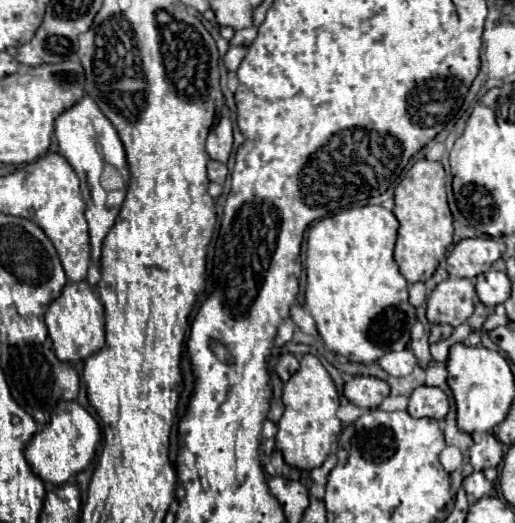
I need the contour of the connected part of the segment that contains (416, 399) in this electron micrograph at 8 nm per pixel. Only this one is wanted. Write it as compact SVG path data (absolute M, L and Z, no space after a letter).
M422 385L418 389L414 389L414 393L410 395L410 403L408 403L408 413L412 417L432 417L432 419L444 419L446 413L450 409L448 397L442 389L438 387L428 387Z

